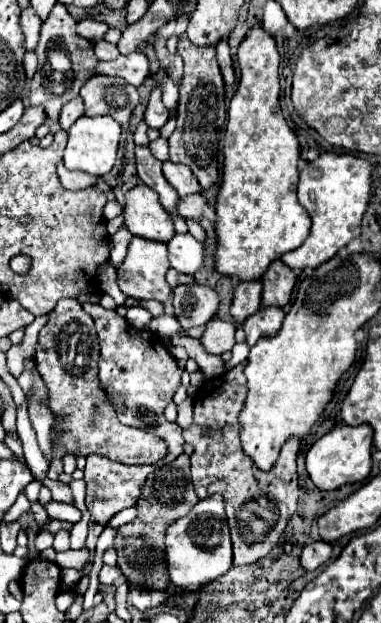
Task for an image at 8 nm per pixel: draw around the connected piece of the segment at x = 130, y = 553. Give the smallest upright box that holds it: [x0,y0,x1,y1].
[114,453,198,593]

